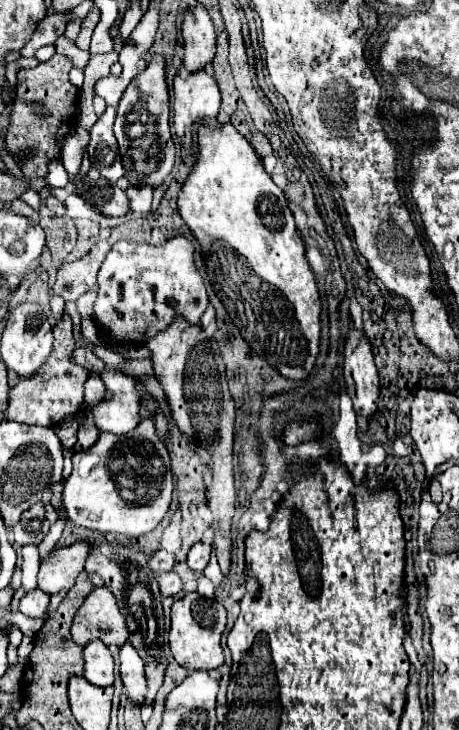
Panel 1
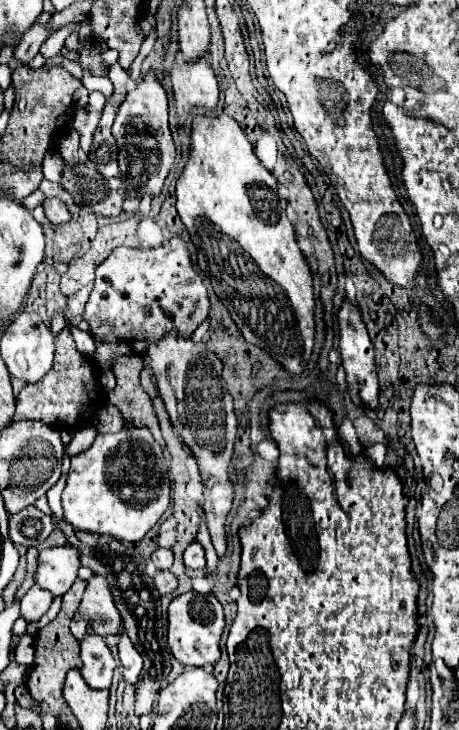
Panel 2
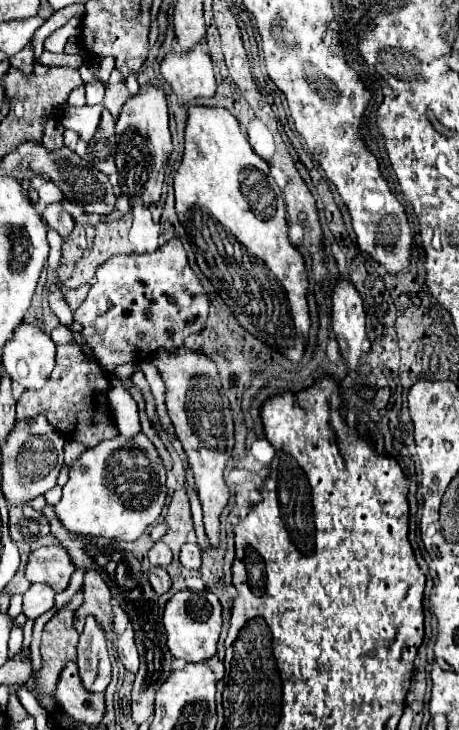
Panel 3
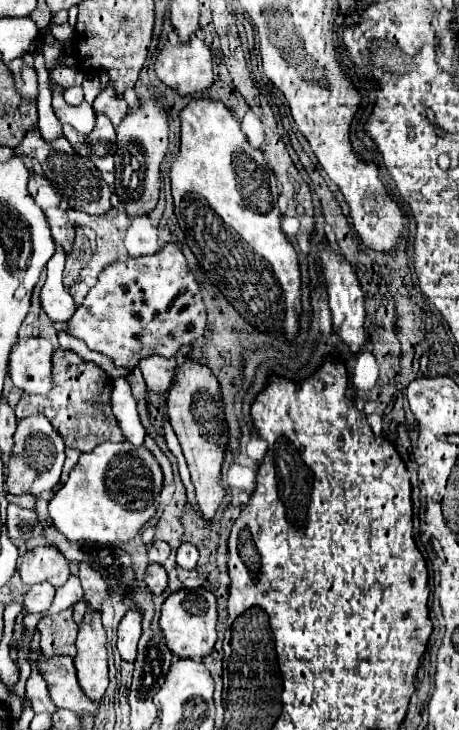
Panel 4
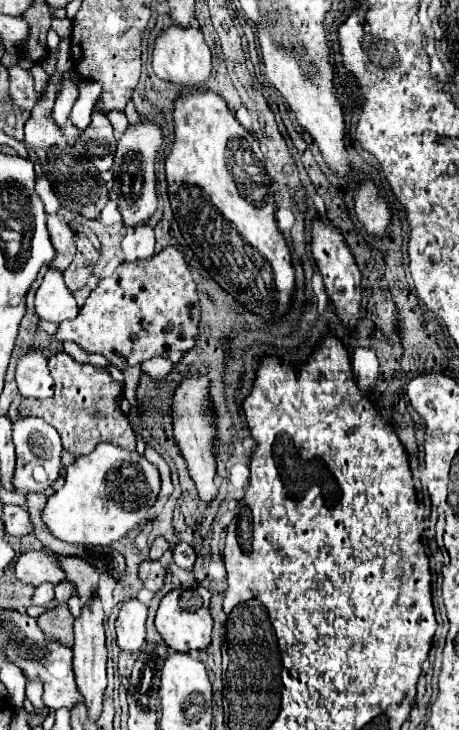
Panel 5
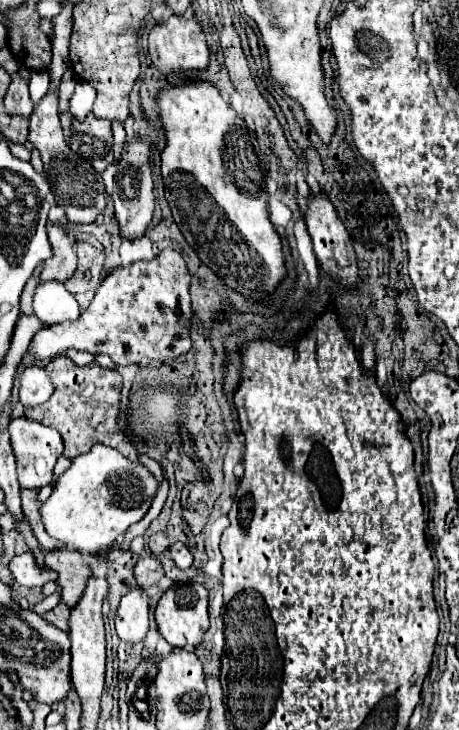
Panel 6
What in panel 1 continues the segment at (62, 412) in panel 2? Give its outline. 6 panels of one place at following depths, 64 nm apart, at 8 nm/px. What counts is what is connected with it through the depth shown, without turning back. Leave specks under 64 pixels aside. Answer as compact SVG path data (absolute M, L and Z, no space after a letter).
M64 310L62 320L54 326L54 346L44 362L44 366L30 378L20 380L8 394L8 408L4 416L14 422L24 422L24 424L36 424L36 426L46 426L54 428L60 424L64 418L70 414L78 414L82 410L82 398L84 398L84 382L88 378L88 370L82 366L76 366L70 360L70 354L74 350L74 334L72 334L72 320L68 312Z

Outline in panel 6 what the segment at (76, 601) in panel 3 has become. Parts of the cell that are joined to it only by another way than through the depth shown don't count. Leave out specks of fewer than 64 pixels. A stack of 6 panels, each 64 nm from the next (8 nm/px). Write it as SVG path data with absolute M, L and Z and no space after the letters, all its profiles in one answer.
M60 600L60 604L56 608L52 608L50 612L44 614L44 620L50 622L52 626L56 626L62 632L68 632L68 618L70 618L70 610L64 604L64 600Z

